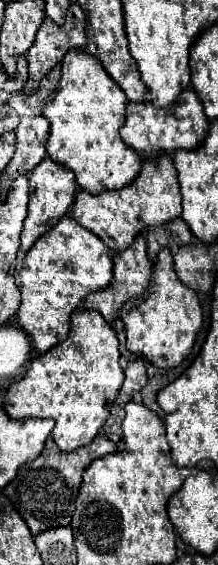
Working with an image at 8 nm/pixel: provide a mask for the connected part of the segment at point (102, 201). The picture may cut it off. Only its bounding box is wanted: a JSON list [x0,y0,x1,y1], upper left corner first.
[71,154,181,254]

